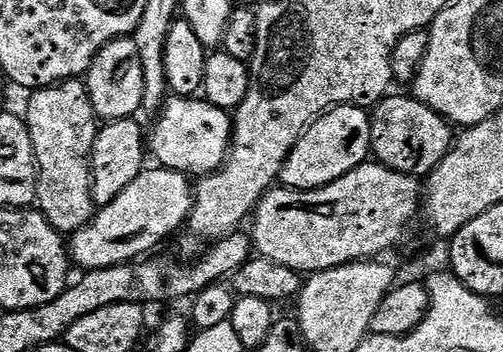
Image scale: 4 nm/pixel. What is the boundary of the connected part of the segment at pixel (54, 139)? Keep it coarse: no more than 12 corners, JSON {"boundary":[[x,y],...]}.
{"boundary":[[83,81],[31,91],[36,200],[71,236],[94,217],[98,119]]}

